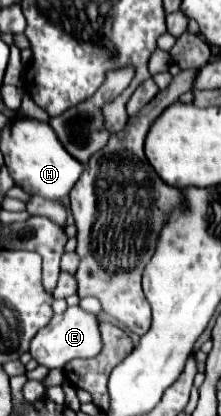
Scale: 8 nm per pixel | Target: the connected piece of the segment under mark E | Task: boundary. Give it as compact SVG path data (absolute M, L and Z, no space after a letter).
M79 306L67 308L63 314L53 316L51 322L41 328L35 338L31 340L31 356L37 360L41 366L47 368L63 368L69 360L73 358L93 358L95 354L101 352L101 336L99 336L99 322L93 314L81 310Z

